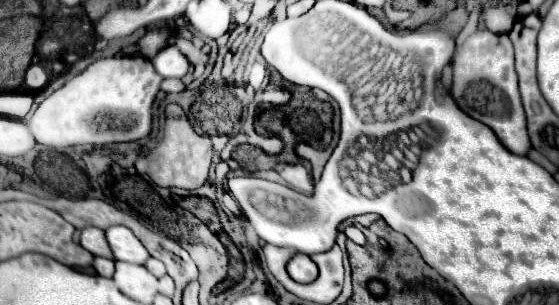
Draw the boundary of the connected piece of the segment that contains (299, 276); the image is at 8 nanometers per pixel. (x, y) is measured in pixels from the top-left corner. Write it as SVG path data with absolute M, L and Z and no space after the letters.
M300 253L300 255L290 259L288 273L298 283L312 283L318 277L318 267L316 267L316 263L308 255Z

